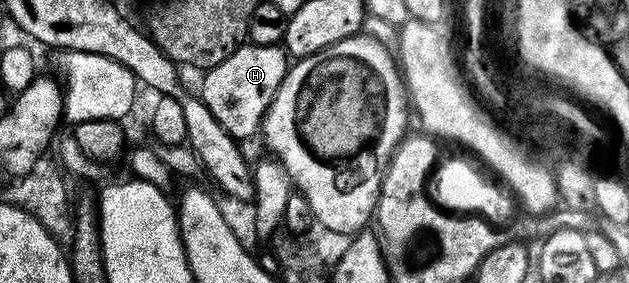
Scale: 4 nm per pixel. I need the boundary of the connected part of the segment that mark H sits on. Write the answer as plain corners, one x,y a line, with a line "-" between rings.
245,42
202,75
199,97
224,131
237,134
248,120
260,125
288,69
289,55
282,45

